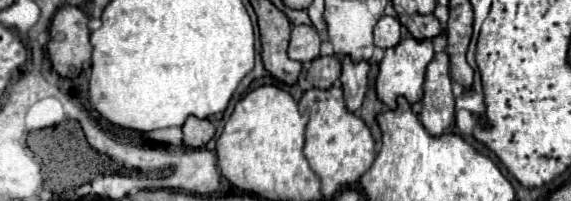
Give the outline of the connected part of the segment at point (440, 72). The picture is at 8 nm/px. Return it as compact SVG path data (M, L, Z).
M436 54L426 68L420 122L432 136L442 136L456 120L448 56Z

